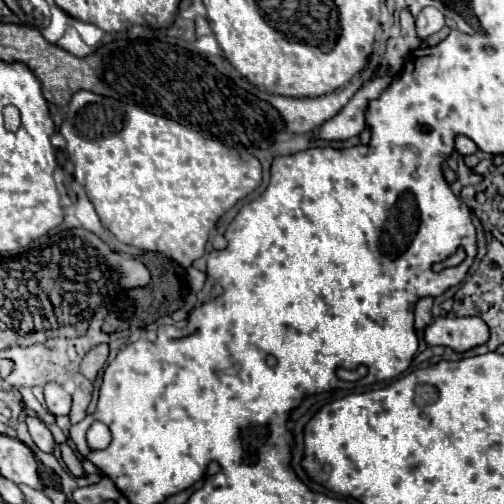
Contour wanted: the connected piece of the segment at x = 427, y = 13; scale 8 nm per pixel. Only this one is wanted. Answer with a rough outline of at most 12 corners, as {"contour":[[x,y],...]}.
{"contour":[[425,6],[417,16],[421,46],[429,34],[441,30],[443,14]]}

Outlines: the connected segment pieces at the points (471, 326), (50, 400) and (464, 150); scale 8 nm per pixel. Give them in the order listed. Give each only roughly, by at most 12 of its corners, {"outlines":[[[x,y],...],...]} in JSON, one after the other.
{"outlines":[[[441,314],[423,332],[429,346],[465,352],[489,338],[477,316]],[[55,382],[45,386],[45,402],[55,416],[69,416],[71,396]],[[467,136],[455,138],[455,150],[461,156],[477,152],[473,140]]]}

